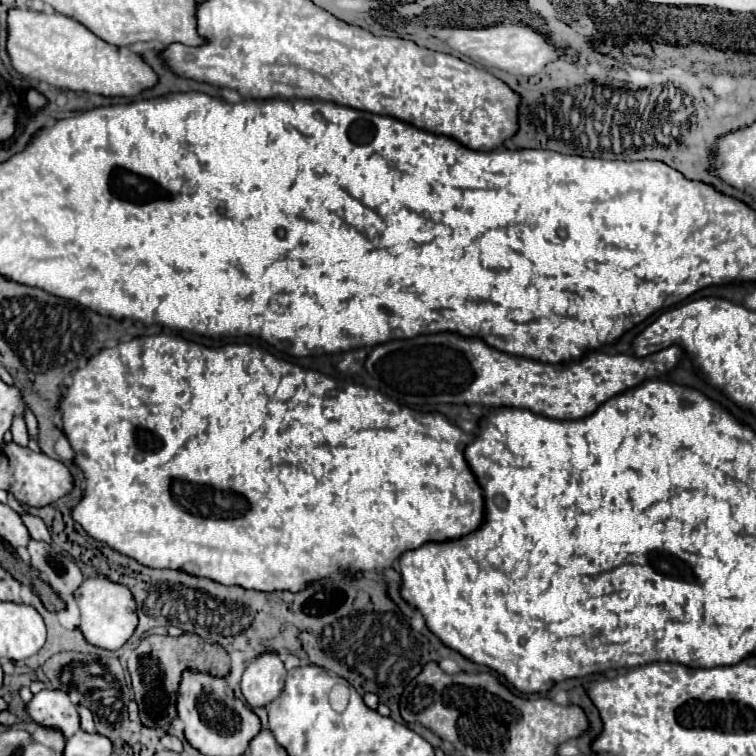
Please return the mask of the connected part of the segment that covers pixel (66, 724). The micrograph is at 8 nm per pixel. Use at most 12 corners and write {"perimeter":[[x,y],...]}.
{"perimeter":[[43,689],[25,711],[63,737],[79,731],[77,707],[65,691]]}

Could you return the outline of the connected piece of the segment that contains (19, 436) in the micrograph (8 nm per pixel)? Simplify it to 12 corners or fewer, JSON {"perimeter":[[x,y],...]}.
{"perimeter":[[13,417],[11,433],[15,443],[27,445],[23,417]]}

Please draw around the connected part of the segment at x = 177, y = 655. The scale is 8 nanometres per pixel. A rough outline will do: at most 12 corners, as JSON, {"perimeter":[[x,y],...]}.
{"perimeter":[[149,635],[129,655],[141,723],[177,717],[183,671],[227,677],[223,647]]}

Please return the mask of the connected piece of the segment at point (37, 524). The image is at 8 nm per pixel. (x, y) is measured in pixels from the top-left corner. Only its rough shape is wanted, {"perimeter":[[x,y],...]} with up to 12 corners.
{"perimeter":[[23,515],[23,523],[35,541],[51,543],[45,523],[35,515]]}

